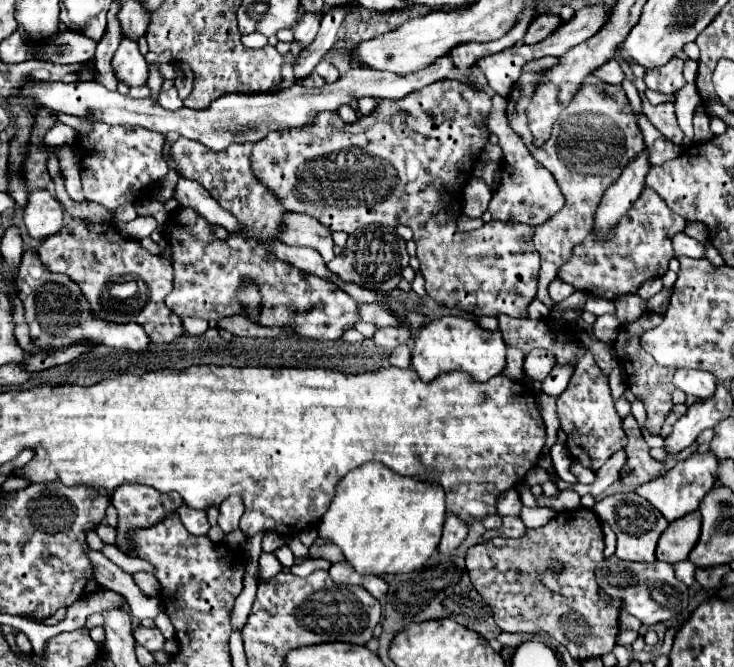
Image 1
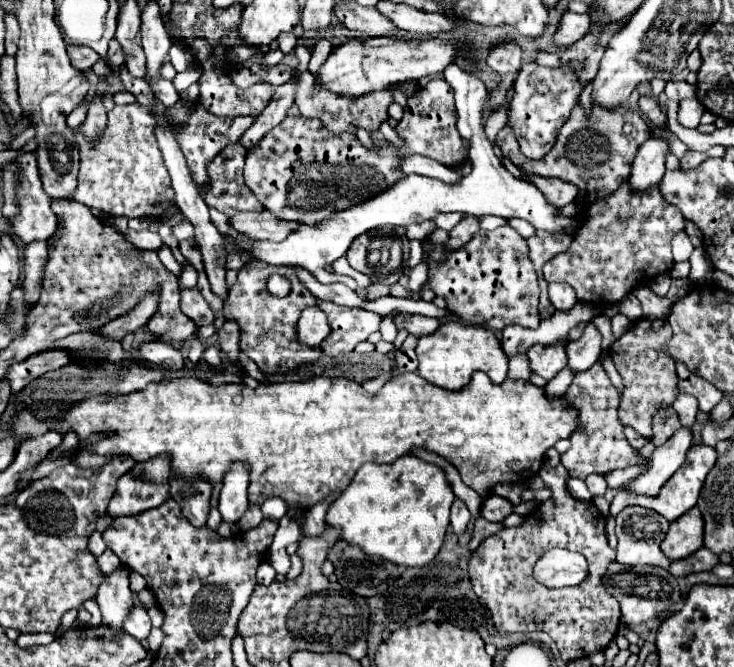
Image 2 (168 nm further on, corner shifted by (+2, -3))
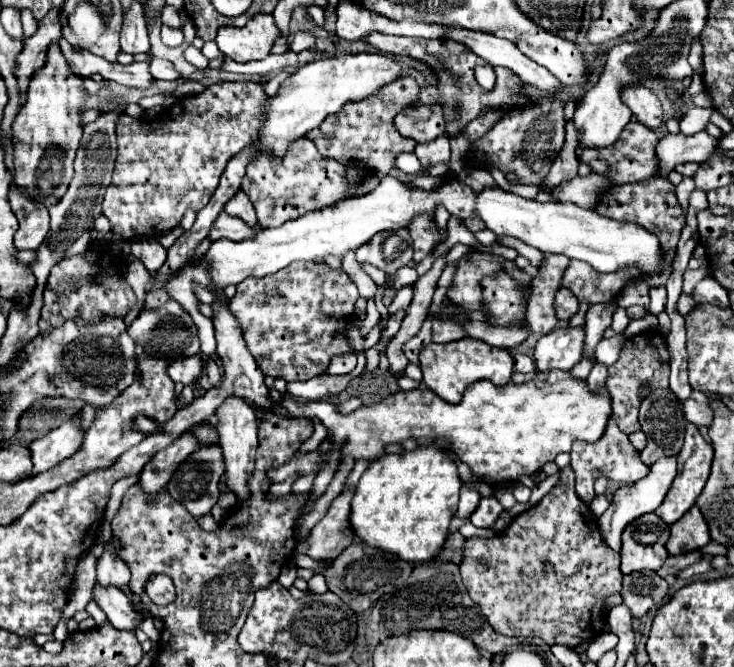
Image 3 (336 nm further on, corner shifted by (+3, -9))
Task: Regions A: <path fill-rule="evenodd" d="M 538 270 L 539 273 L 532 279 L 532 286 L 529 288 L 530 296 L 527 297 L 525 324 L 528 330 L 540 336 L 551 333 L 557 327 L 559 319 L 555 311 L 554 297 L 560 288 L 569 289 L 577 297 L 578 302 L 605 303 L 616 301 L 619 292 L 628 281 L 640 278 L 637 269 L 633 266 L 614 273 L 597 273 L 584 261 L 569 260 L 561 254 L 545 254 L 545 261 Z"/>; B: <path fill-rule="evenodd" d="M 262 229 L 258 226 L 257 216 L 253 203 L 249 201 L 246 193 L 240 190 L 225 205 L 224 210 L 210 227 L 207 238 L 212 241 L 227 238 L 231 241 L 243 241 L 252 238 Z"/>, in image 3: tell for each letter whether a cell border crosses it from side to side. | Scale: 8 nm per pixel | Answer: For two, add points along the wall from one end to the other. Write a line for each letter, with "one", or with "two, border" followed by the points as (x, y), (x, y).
A: two, border (570, 260), (561, 276), (562, 286)
B: two, border (224, 209), (226, 213), (237, 216), (245, 223), (257, 226)

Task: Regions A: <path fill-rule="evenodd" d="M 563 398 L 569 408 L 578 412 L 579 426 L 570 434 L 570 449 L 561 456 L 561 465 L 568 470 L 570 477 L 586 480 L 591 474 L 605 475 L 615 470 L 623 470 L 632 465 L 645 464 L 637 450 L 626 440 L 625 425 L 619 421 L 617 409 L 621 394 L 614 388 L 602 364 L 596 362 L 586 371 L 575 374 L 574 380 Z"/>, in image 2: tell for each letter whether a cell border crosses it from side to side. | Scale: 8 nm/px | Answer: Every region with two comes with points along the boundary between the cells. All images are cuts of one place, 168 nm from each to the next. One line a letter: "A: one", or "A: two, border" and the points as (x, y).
A: one

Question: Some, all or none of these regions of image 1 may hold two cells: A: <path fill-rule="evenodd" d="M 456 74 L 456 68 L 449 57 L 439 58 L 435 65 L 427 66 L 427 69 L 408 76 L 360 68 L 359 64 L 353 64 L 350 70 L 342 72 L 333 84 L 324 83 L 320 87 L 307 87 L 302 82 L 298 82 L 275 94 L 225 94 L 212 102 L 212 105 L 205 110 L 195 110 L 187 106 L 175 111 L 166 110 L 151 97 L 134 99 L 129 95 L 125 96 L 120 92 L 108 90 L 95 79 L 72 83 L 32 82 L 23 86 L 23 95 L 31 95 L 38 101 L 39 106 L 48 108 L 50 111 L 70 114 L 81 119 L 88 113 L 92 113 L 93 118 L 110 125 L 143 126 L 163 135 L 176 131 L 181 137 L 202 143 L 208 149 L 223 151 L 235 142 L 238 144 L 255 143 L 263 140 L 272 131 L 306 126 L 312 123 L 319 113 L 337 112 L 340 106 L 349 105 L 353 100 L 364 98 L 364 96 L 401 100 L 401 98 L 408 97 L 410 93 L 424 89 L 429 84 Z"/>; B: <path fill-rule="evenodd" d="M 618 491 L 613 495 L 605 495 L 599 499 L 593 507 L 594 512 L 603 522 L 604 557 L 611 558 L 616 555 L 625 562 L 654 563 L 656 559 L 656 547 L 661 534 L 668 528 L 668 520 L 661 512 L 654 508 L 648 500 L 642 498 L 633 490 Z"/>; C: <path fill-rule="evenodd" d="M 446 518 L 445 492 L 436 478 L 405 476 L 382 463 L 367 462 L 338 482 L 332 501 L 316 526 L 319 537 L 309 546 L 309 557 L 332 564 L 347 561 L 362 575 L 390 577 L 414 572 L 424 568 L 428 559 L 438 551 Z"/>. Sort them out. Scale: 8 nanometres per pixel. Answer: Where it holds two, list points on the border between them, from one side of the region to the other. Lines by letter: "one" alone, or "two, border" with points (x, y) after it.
A: one
B: two, border (604, 524), (606, 523), (616, 536), (615, 554)
C: two, border (318, 537), (326, 537), (333, 541), (341, 550), (346, 560)

